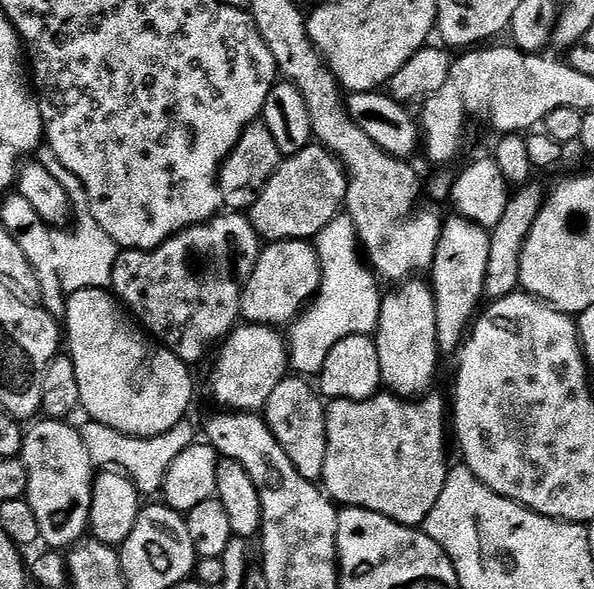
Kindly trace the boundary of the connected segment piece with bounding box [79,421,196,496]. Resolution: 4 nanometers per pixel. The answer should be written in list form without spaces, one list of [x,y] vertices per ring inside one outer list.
[[[87,421],[79,429],[83,446],[90,455],[93,467],[115,468],[121,470],[133,483],[141,495],[156,495],[163,489],[165,472],[178,458],[178,454],[195,443],[194,428],[189,422],[181,422],[172,427],[166,434],[151,438],[124,436],[112,427],[102,426],[96,421]]]

